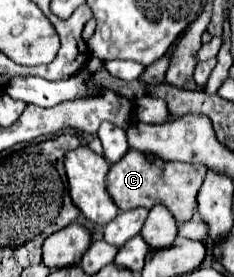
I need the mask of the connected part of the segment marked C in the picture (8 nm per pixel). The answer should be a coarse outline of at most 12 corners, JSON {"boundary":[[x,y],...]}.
{"boundary":[[128,150],[108,172],[120,210],[194,216],[202,164],[168,166]]}

